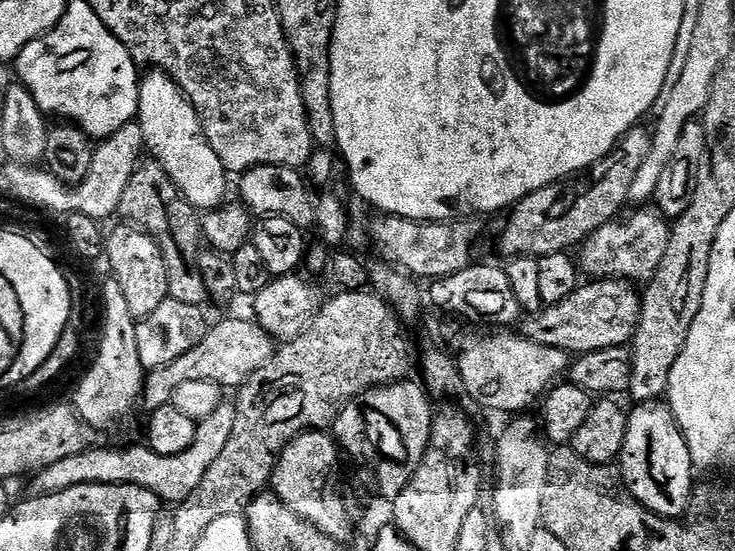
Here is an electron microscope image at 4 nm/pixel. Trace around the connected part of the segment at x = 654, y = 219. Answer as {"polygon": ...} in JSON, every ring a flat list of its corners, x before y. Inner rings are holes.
{"polygon":[[640,206,635,211,625,220,616,218,603,224,584,241,578,252,578,264,587,275,589,272,589,277,619,278,629,282,648,282,655,277,668,257,673,225,659,207]]}

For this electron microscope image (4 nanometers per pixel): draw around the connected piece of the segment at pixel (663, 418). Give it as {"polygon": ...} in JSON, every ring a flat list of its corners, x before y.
{"polygon":[[644,402,636,407,640,408,631,409,628,420,628,434,618,461,619,467,622,469,624,483,631,488,632,495,640,503,645,504,651,512,669,518,683,517,687,513,684,511,687,510,688,503,692,500,692,468,694,469,688,437,667,403]]}

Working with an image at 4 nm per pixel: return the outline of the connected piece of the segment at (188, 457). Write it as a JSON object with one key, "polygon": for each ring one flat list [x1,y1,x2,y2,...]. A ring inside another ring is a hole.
{"polygon":[[225,414,209,417,197,427,197,442,190,450,180,455,158,454,146,444,134,446,124,450,112,448,88,448,72,457,71,467,77,484,130,484,138,485,139,488,148,488,161,497,163,501,179,504,197,492,202,484,206,473,214,462,222,456,231,443,235,434,235,423]]}

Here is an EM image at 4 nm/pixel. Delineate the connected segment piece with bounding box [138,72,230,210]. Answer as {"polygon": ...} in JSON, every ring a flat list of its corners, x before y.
{"polygon":[[152,72,149,76,147,73,140,89,141,106,138,120,144,126,150,148,152,144,153,150,156,151,159,166,168,174,180,172,178,184,183,197,197,209,215,210,229,199,230,173,207,138,206,127,204,128,203,122,200,121,201,113,197,105,178,80,177,84,174,77,167,76,164,72]]}

